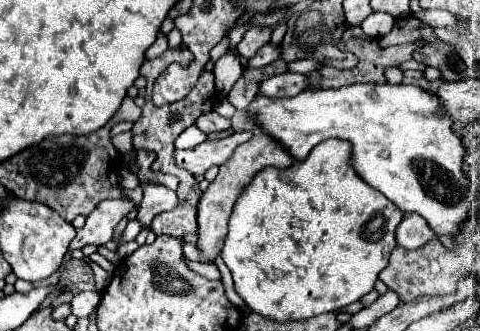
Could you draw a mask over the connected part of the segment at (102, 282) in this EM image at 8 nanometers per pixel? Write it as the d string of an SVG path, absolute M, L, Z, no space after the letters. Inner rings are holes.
M91 261L89 265L94 273L96 290L98 292L104 291L110 283L111 276L96 263Z

